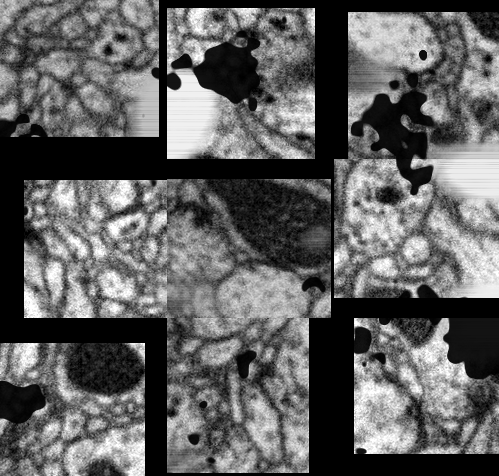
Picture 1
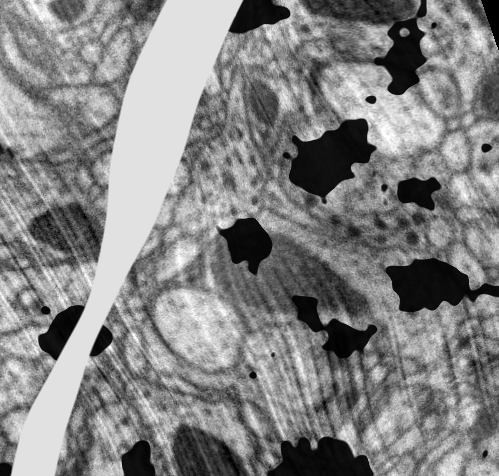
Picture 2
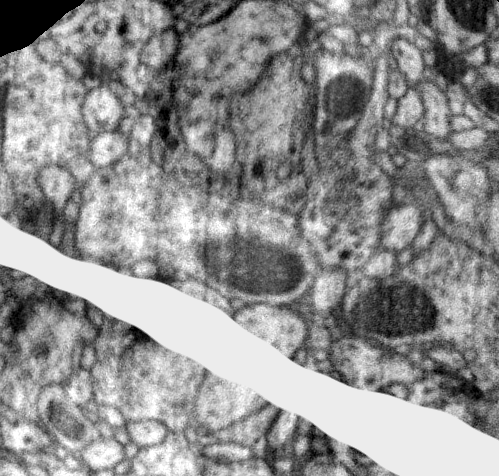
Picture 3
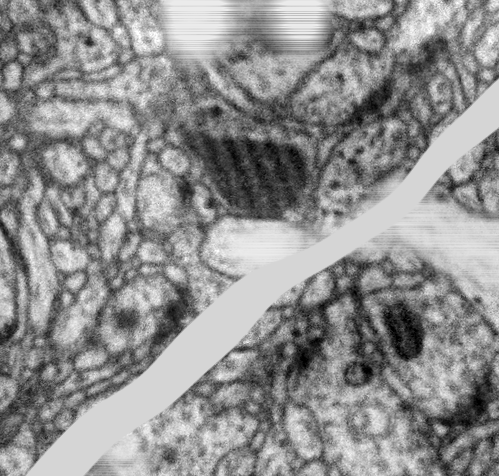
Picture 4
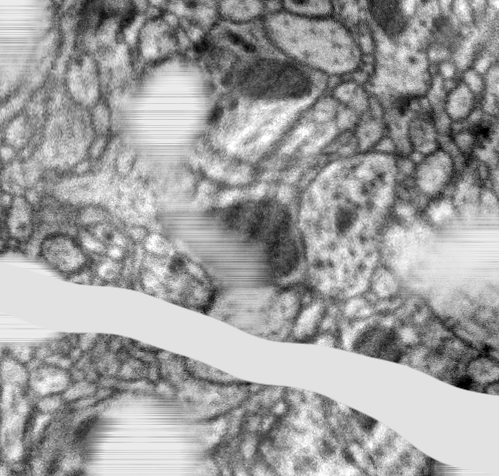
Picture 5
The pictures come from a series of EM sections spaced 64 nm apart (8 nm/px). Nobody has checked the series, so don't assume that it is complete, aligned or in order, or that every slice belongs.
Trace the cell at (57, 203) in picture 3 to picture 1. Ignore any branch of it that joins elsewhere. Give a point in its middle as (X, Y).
(134, 7)

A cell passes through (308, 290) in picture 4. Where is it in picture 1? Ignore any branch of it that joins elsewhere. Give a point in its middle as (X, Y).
(340, 256)

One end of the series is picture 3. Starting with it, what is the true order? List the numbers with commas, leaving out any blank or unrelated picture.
3, 2, 1, 5, 4

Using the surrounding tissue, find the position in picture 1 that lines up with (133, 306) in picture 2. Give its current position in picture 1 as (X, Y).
(275, 318)

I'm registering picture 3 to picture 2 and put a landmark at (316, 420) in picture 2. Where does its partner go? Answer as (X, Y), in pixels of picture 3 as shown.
(118, 385)

